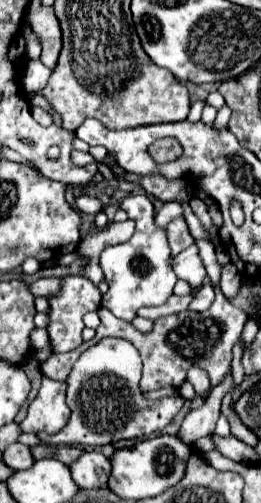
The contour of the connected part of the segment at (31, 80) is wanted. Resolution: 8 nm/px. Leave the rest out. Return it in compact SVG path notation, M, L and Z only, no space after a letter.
M38 59L32 61L24 73L22 73L22 89L26 93L38 93L42 91L42 87L48 83L48 77L50 77L50 69L44 67Z

